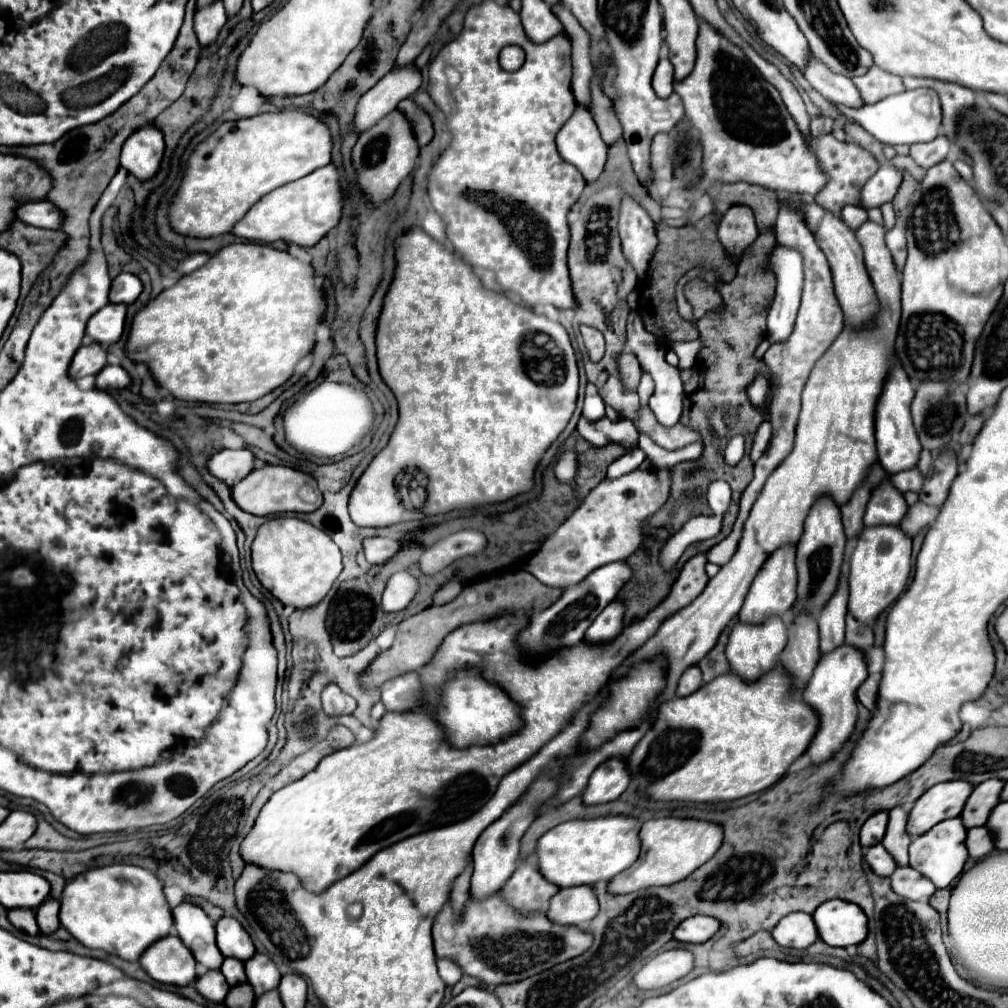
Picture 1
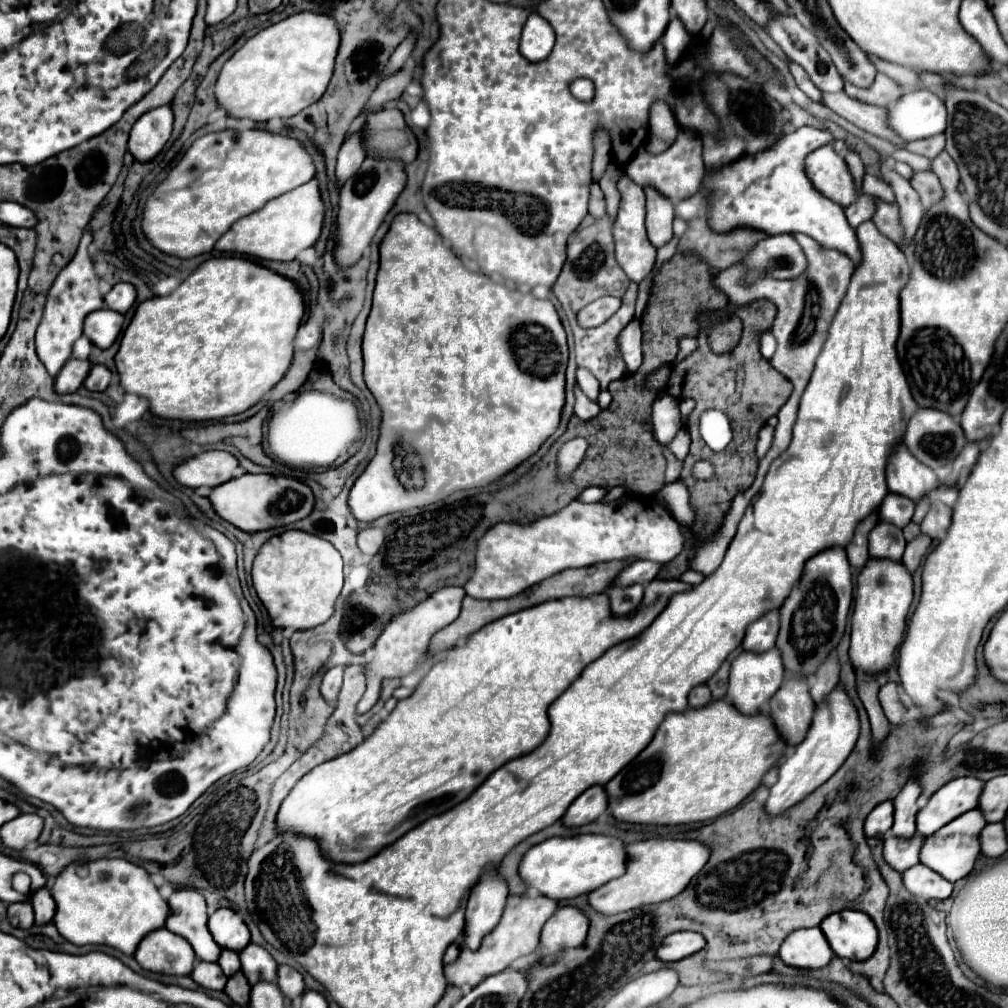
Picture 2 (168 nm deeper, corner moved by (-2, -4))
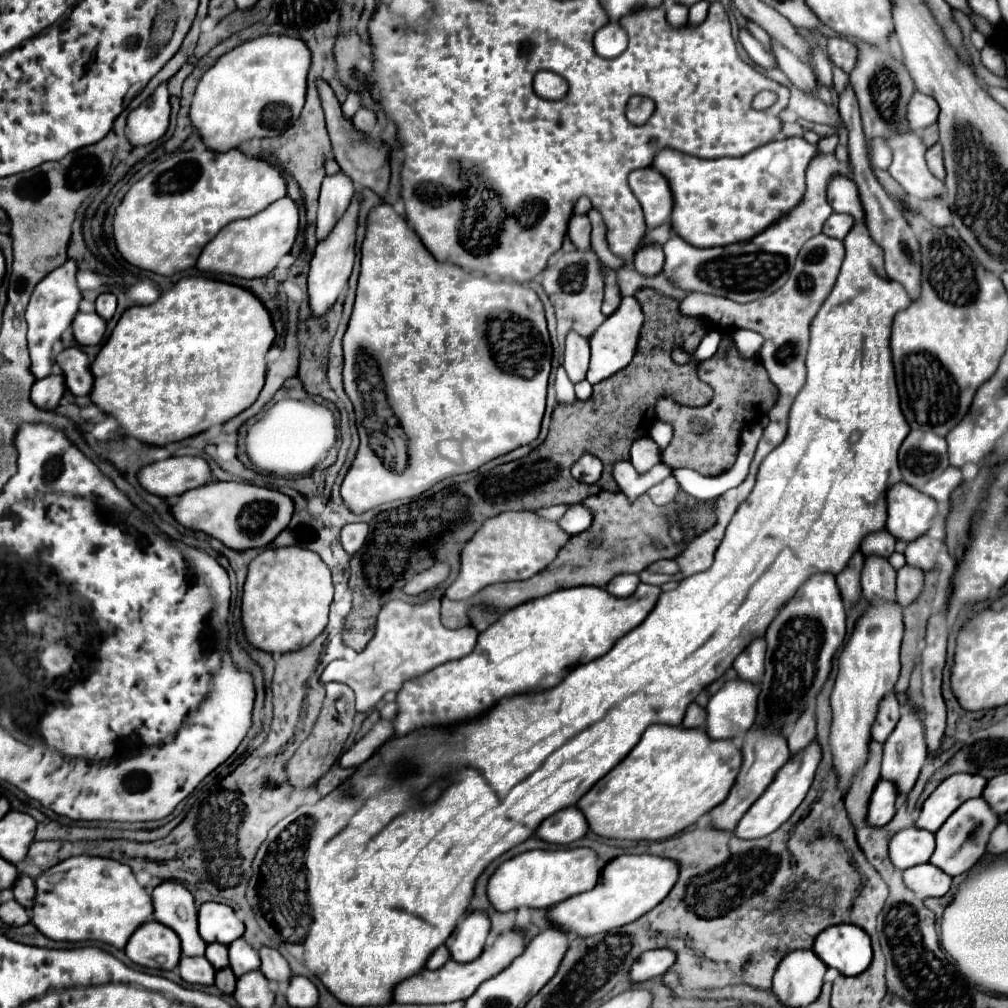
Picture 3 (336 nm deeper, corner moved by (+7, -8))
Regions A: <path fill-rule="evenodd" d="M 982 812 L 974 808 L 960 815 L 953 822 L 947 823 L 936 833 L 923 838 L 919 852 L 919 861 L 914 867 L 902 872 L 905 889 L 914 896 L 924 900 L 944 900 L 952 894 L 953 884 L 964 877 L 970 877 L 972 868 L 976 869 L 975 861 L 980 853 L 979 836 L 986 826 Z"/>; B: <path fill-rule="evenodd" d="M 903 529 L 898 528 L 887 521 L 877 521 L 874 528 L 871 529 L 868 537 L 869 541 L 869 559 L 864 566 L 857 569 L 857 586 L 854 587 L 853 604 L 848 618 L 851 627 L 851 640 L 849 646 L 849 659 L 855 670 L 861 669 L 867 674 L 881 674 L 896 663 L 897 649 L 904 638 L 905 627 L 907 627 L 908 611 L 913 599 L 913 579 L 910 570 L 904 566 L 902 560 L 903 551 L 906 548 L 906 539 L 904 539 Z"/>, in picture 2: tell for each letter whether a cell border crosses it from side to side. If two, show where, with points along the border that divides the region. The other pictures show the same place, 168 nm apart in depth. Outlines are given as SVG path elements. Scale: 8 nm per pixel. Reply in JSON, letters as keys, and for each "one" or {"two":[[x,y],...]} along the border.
{"A":{"two":[[920,864],[925,864],[931,870],[938,872],[953,883]]},"B":{"two":[[869,558],[887,557],[901,560]]}}

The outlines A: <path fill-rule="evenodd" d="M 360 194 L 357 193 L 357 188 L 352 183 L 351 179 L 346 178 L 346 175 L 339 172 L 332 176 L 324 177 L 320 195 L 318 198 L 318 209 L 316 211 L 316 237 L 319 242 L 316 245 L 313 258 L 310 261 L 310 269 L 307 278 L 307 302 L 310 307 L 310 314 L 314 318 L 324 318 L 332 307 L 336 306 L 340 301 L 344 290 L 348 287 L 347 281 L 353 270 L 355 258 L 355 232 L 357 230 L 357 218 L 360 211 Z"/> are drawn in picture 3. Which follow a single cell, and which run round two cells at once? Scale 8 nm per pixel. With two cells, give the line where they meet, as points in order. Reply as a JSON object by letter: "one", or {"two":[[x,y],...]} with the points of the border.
{"A":{"two":[[356,193],[352,196],[346,211],[331,232],[319,242]]}}

